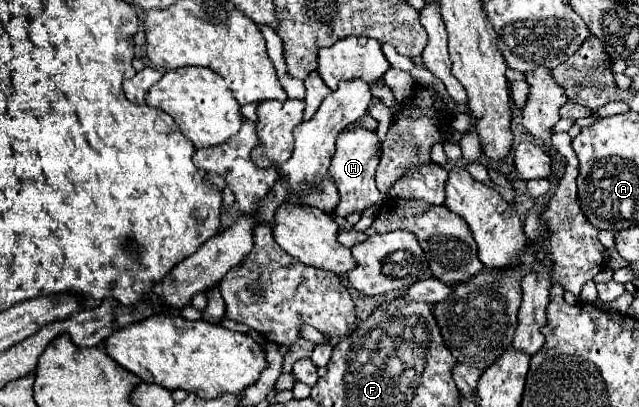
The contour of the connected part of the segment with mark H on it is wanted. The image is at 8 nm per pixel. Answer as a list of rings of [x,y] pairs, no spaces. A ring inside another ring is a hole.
[[[366,129],[346,131],[346,133],[338,135],[336,153],[334,153],[330,169],[328,169],[330,177],[334,179],[338,193],[340,193],[340,201],[334,209],[336,217],[348,217],[350,213],[362,213],[364,209],[380,205],[382,201],[386,201],[384,193],[380,193],[376,189],[376,183],[374,183],[374,171],[376,171],[376,165],[378,165],[376,147],[378,147],[376,135],[366,131]]]

